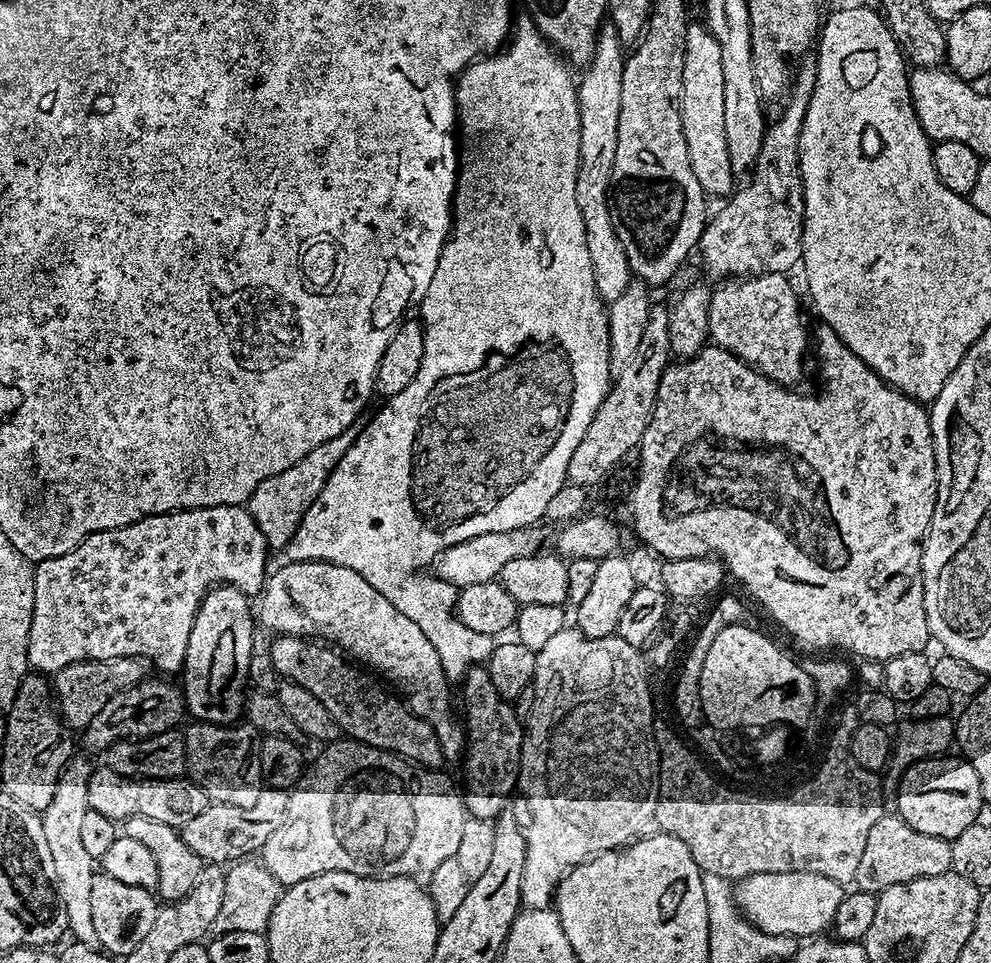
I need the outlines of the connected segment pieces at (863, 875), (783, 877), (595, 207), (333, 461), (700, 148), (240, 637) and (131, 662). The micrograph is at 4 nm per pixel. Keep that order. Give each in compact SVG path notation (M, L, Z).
M885 814L874 822L866 837L866 847L858 862L855 887L862 892L885 892L890 886L914 882L918 878L934 878L952 871L952 841L934 838L934 834L918 834L898 814Z
M754 874L735 881L736 906L758 930L775 936L812 938L831 925L845 889L822 874Z
M605 23L596 36L594 58L583 69L584 77L578 80L580 98L580 173L578 174L578 206L582 210L584 229L586 230L586 250L590 254L590 262L594 266L594 282L601 300L611 302L621 297L626 286L633 283L630 262L626 258L626 250L622 250L622 242L618 242L618 234L612 225L610 207L610 189L612 186L612 167L614 154L618 154L618 114L622 106L622 70L626 59L625 45L618 38L616 27Z
M353 426L342 430L342 434L334 434L330 442L322 442L322 446L314 446L314 450L310 450L306 458L294 462L290 470L282 470L282 474L274 474L256 487L252 497L246 501L246 507L254 522L258 522L258 530L262 530L269 549L287 549L290 538L294 538L306 510L310 510L314 498L322 494L322 486L326 486L326 480L330 478L334 468L342 462L346 450L350 450L359 433L360 428Z
M706 30L689 31L686 38L685 65L682 66L682 134L690 154L690 170L698 178L705 197L733 195L734 173L730 166L730 150L726 144L725 83L722 75L722 46Z
M217 586L208 591L208 593L202 598L200 608L196 612L196 617L192 623L192 629L190 630L190 642L186 646L186 654L184 655L184 667L182 669L182 677L184 676L184 684L182 683L182 695L184 697L184 707L187 715L191 717L193 721L203 722L205 724L235 724L241 719L242 713L246 708L246 691L244 687L248 684L248 671L252 668L252 624L254 628L254 608L250 605L249 597L244 593L239 592L236 588L230 588L227 586Z
M127 656L109 660L83 660L58 670L54 674L54 700L65 725L69 729L82 730L90 722L90 718L94 718L94 714L98 714L98 710L102 710L102 706L106 706L106 702L114 698L114 694L118 694L124 688L132 688L145 679L144 668L145 661Z

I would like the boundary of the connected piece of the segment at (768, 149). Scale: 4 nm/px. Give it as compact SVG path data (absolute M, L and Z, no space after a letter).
M815 63L803 64L795 69L791 89L783 101L785 104L780 120L773 119L764 134L762 150L750 170L752 184L746 185L741 192L739 189L725 203L729 204L713 220L711 217L705 223L698 245L698 257L704 263L704 272L709 276L709 281L724 282L729 278L747 278L771 272L788 274L795 264L797 267L801 263L804 254L804 183L800 177L800 131L816 85Z

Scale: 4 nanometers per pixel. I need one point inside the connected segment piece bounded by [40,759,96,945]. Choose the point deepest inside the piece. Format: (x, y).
(72, 872)

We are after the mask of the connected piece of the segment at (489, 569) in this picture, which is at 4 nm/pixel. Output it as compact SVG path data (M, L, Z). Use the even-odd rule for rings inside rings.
M529 526L505 532L478 534L466 542L458 542L436 556L434 576L437 581L457 590L474 586L478 582L495 580L499 577L502 566L506 566L506 562L514 562L514 558L534 556L541 551L540 543L543 542L544 536L538 529L539 527Z

